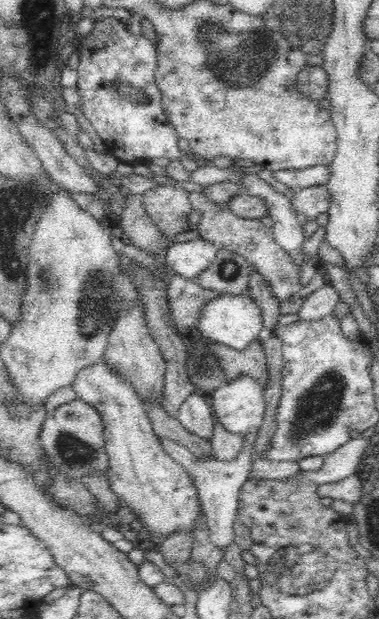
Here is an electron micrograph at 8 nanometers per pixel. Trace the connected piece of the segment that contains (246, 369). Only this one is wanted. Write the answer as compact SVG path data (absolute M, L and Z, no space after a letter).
M254 341L242 351L224 347L222 345L209 346L212 355L218 358L226 378L236 379L240 375L249 375L260 387L268 383L268 362L266 362L266 352L261 343Z

